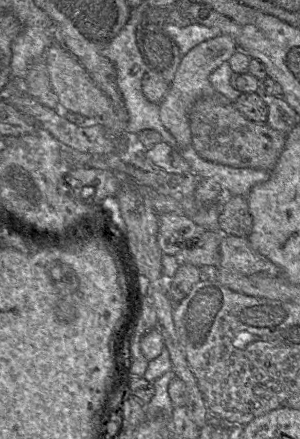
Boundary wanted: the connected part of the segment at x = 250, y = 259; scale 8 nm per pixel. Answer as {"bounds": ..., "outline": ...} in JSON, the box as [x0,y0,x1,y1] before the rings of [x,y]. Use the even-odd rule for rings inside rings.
{"bounds":[219,235,280,276],"outline":[[[223,235],[219,254],[219,267],[228,271],[243,275],[255,273],[265,273],[270,276],[280,275],[280,269],[253,249],[247,237]]]}

